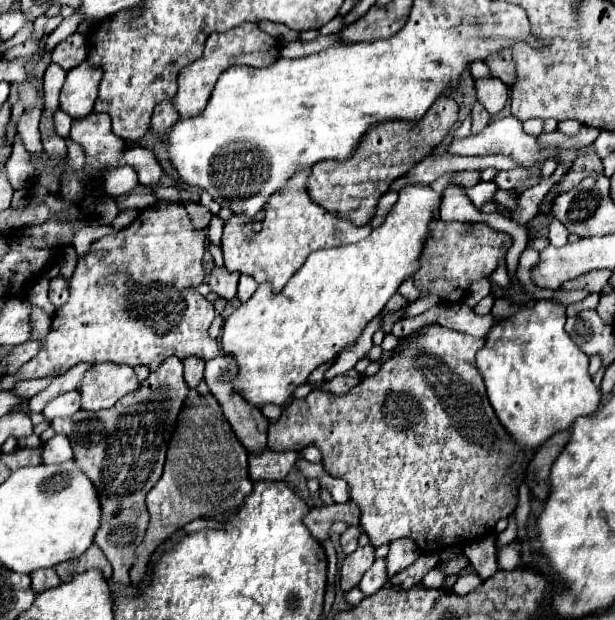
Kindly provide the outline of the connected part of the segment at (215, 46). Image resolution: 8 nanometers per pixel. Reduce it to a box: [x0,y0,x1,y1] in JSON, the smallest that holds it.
[172,22,280,116]

